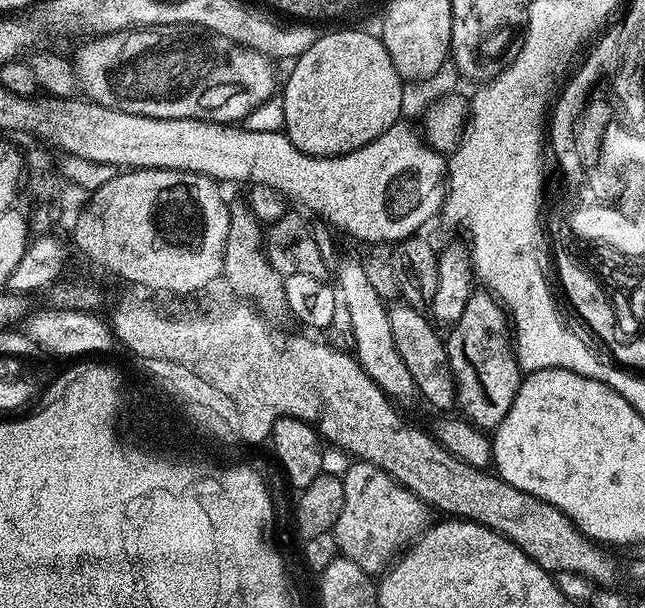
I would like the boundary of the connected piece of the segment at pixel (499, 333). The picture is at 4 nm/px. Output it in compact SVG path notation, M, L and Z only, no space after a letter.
M487 290L473 291L462 318L451 325L449 336L446 336L448 364L457 385L473 384L480 392L461 391L458 396L463 415L481 430L495 430L506 418L510 406L520 389L522 373L516 361L514 332L510 327L510 316L497 297Z

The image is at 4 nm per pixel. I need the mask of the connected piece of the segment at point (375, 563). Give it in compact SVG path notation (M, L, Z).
M352 462L342 479L342 514L338 514L334 529L339 555L357 563L369 574L383 573L405 549L424 536L430 524L430 509L412 491L386 474L386 470L373 464Z

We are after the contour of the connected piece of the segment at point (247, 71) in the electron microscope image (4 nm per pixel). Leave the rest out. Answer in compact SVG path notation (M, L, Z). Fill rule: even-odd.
M167 24L166 26L154 26L153 28L129 28L127 32L112 32L109 36L97 36L89 39L80 48L80 53L74 56L74 67L77 81L85 88L87 99L93 104L101 104L107 108L113 108L126 114L138 114L146 118L186 118L187 120L209 120L215 124L235 125L250 115L257 105L267 103L273 96L272 91L277 91L276 72L273 61L249 48L236 44L230 38L222 38L214 34L208 28L199 28L193 24Z

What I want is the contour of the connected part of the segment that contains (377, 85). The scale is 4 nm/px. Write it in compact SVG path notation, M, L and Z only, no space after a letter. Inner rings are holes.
M328 32L325 36L324 33L317 35L316 41L301 56L295 57L292 66L292 73L289 74L288 81L285 84L283 81L282 84L282 92L284 88L284 97L282 97L284 105L283 131L290 138L290 142L294 146L298 146L298 150L302 150L307 156L341 156L342 154L350 154L354 150L374 142L374 138L378 138L378 134L382 134L391 124L395 124L401 119L402 90L404 89L405 81L400 79L398 70L394 70L394 62L390 62L390 54L379 35L372 33L371 36L368 32Z

